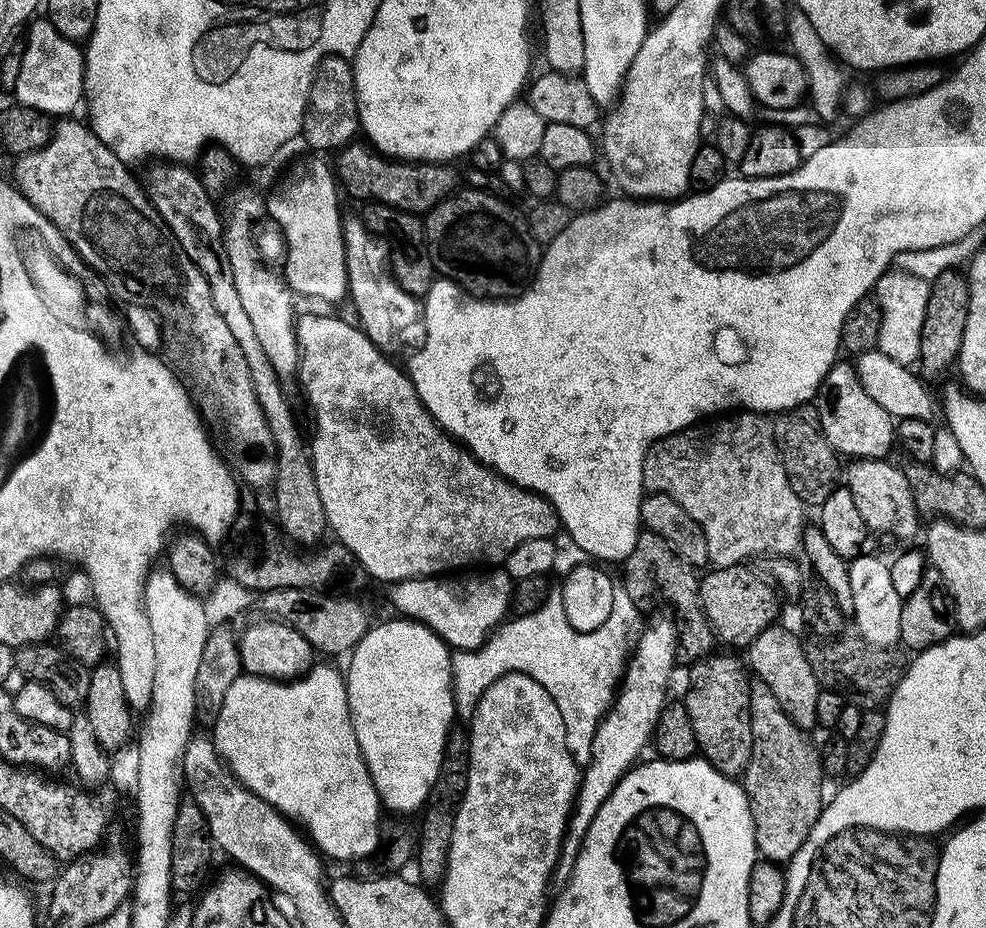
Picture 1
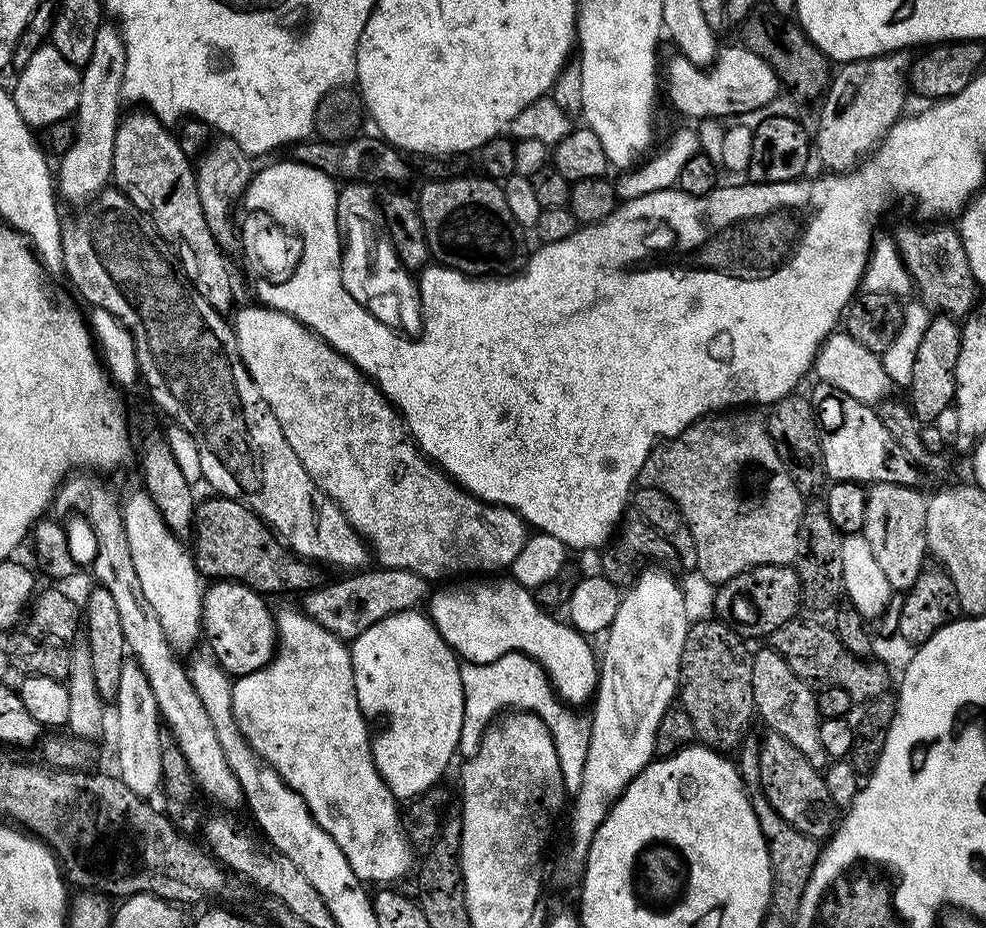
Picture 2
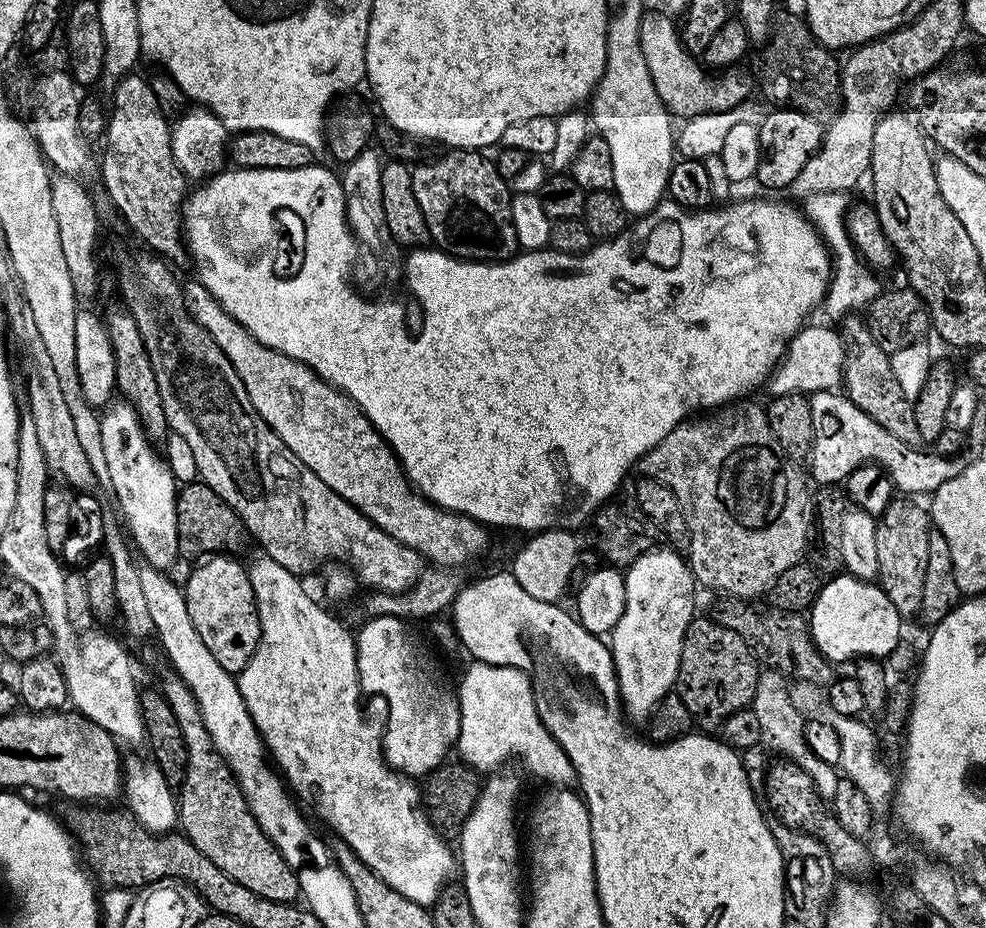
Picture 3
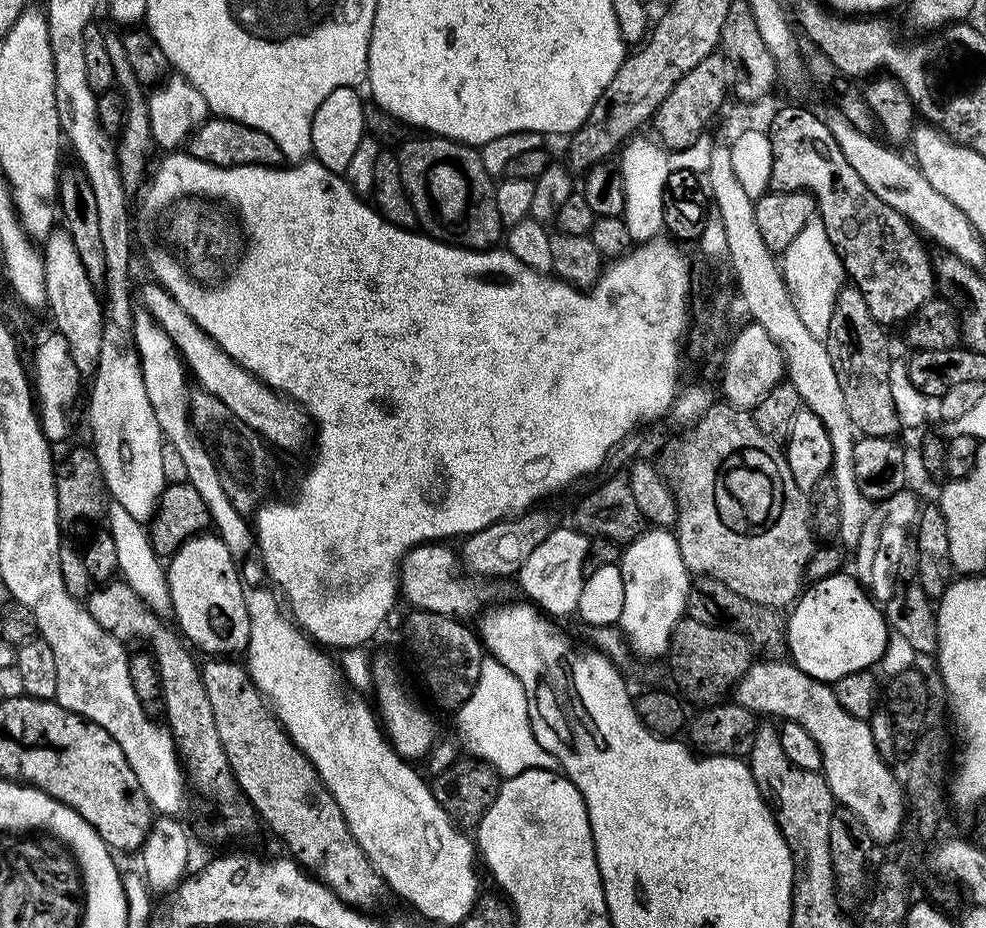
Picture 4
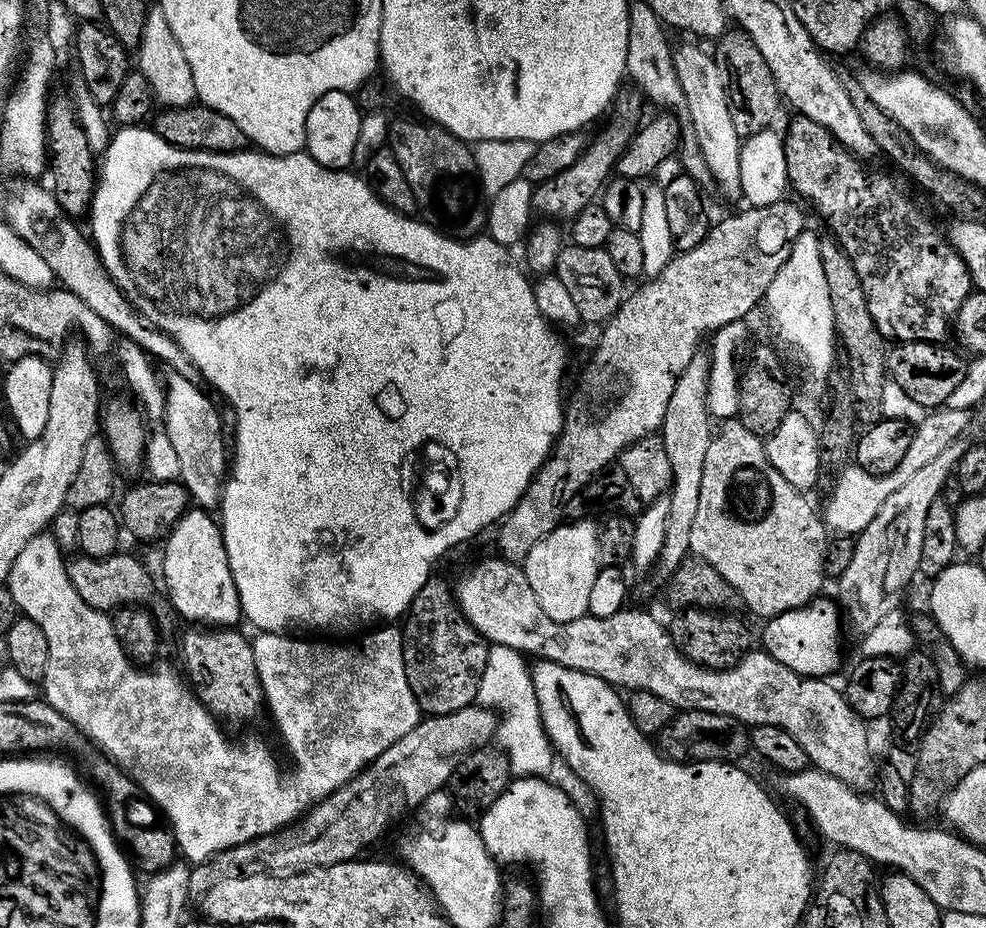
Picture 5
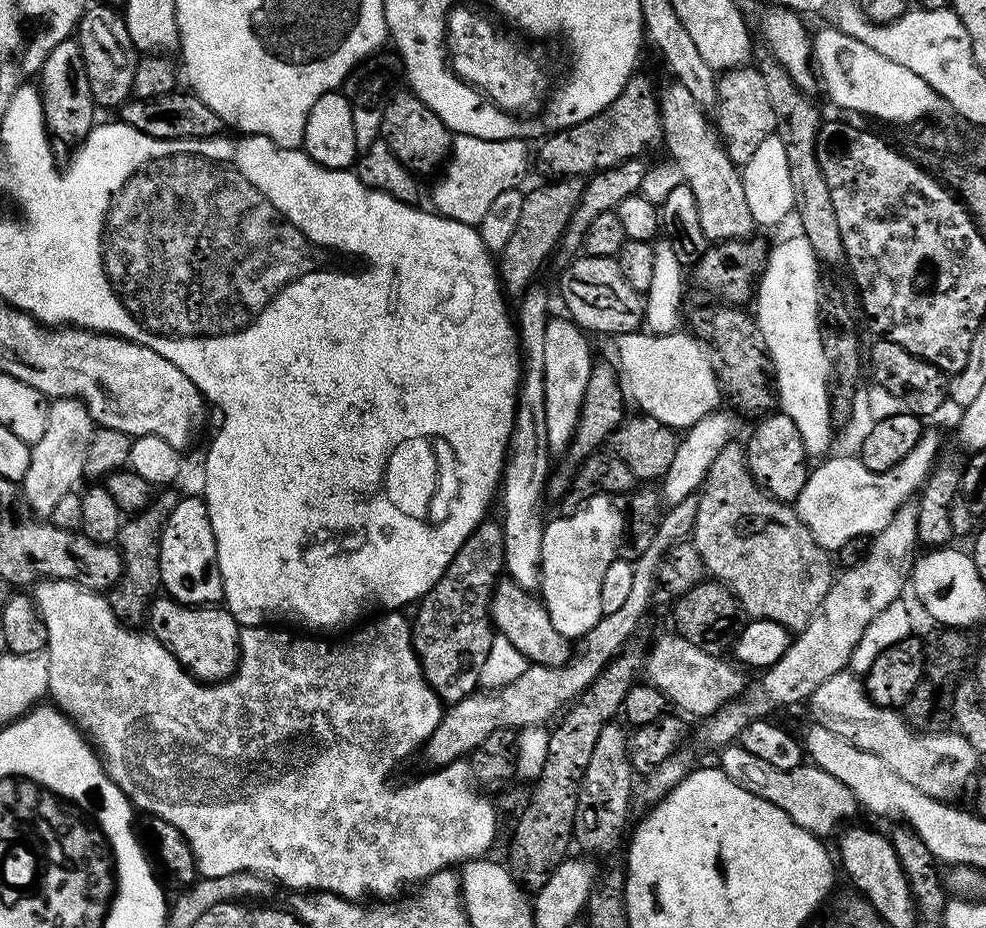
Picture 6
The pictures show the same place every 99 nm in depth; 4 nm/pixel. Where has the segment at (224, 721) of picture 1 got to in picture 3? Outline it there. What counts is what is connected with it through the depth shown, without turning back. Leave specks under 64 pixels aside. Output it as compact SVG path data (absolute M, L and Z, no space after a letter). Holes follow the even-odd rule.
M257 554L253 558L252 564L247 565L248 577L250 578L250 586L254 590L254 598L256 599L256 609L258 610L258 618L260 619L260 641L254 650L251 662L238 674L238 683L240 685L240 693L246 702L246 710L250 710L250 718L254 722L254 726L259 730L260 736L264 740L264 747L270 753L271 759L279 768L279 771L286 777L287 783L293 789L304 787L312 788L312 792L316 795L316 804L320 807L320 816L333 828L339 839L345 840L350 846L350 850L354 850L354 854L358 854L358 858L362 862L366 862L366 866L370 866L370 870L374 870L374 874L378 878L382 878L390 886L394 886L394 890L398 890L398 894L406 894L406 898L410 898L414 902L431 906L435 904L436 899L441 892L445 891L448 879L452 876L452 871L457 871L458 860L448 849L449 841L441 836L432 823L428 821L428 817L422 807L422 792L419 787L416 788L411 779L407 776L401 776L399 772L393 772L392 768L384 758L384 741L382 739L381 729L375 728L370 721L364 717L364 708L360 705L360 696L362 697L362 689L360 687L360 679L358 678L358 666L356 665L356 637L350 631L344 629L344 624L340 620L335 620L310 593L304 589L304 584L299 575L290 570L286 570L286 566L278 566L278 562L274 562L270 557Z

